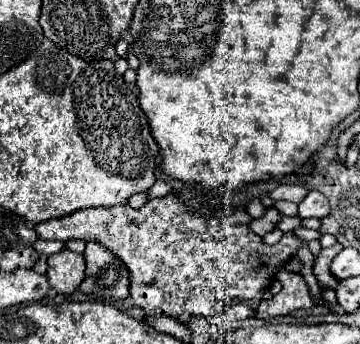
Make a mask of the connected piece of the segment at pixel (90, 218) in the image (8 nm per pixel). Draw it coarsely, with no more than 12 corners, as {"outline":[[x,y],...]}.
{"outline":[[175,195],[81,209],[41,239],[99,241],[149,317],[259,301],[303,243]]}

